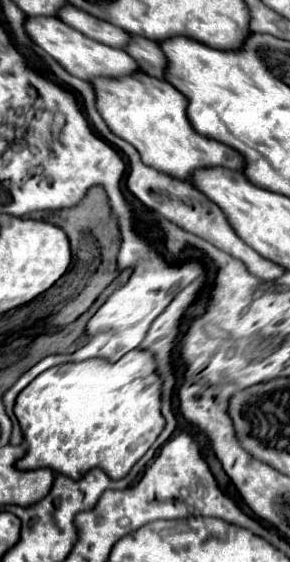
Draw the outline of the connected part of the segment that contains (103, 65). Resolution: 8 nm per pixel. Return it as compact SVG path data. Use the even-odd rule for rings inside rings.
M27 17L25 33L37 47L49 53L67 73L83 81L91 81L93 77L121 77L121 75L127 75L139 69L137 63L123 49L113 49L109 45L93 41L85 37L83 33L79 33L77 29L59 21L57 17Z

